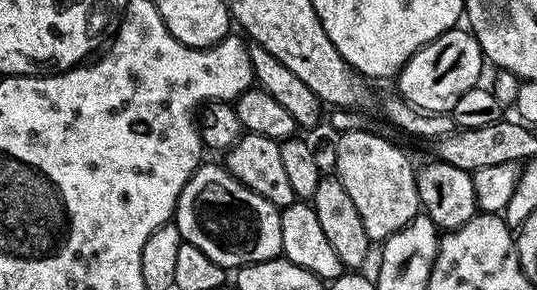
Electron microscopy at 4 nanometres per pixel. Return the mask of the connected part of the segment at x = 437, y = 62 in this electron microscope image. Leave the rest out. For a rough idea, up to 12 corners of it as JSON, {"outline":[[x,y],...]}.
{"outline":[[450,28],[403,66],[397,95],[453,113],[484,57],[473,32]]}

